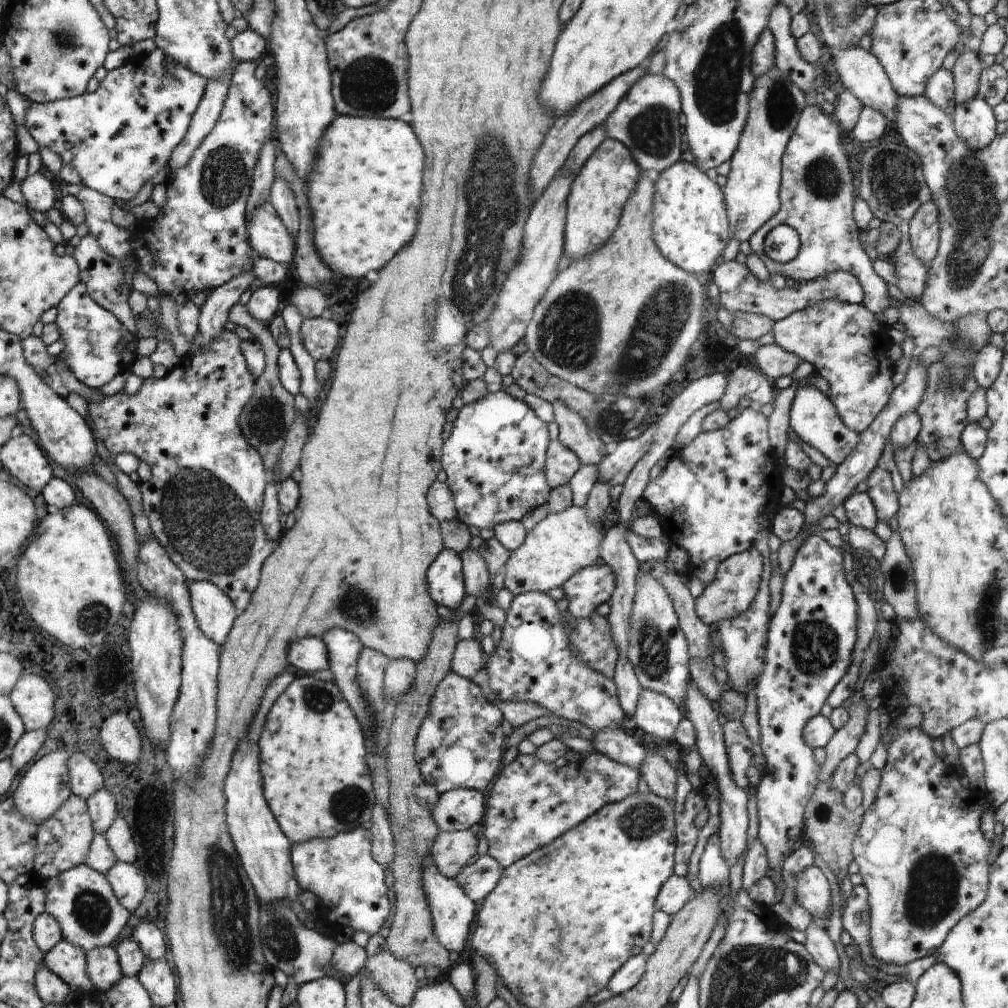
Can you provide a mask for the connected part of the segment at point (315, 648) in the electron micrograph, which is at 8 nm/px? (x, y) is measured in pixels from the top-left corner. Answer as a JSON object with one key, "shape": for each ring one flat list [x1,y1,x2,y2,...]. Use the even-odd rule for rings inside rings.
{"shape":[[320,637,302,638,292,644,290,661,302,672,330,669,327,646]]}

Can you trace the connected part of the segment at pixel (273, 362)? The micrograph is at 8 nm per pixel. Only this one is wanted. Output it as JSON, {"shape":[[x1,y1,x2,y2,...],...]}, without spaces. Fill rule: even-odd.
{"shape":[[238,301,229,312,230,322,242,325,248,328,254,337,260,341,263,353,265,354,265,367,262,374,255,380,254,394,244,406,242,414,238,419,241,433,244,438,253,446,261,455,262,462,266,472,272,474,276,468,280,451,285,443,286,435,293,423,293,419,297,414,295,410,295,397,293,397,282,386,279,379,279,372,277,369,277,360,281,348,276,344,274,337,270,334,267,324,261,323,250,316,247,308]]}

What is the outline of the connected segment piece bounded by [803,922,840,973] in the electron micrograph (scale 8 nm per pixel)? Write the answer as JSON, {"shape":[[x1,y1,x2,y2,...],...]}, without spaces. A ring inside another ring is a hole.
{"shape":[[810,923,804,930,806,941,803,944,814,962,826,973,828,970,839,971,840,961,834,942,830,939,827,929]]}

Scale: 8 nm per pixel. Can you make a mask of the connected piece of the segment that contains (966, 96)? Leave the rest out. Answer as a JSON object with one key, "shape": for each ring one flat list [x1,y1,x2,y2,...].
{"shape":[[968,48,958,56,951,70,954,79,954,98,956,106,976,98,979,80,983,71,982,56]]}

